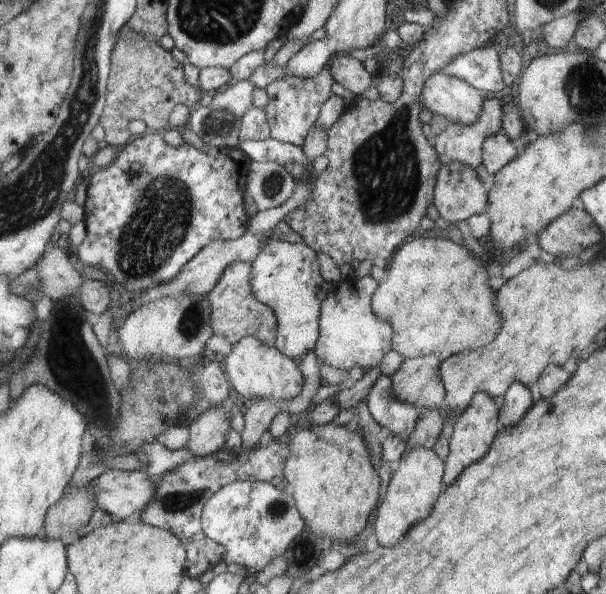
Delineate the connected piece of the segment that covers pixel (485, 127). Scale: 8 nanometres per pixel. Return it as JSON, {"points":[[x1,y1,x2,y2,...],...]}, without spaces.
{"points":[[485,94,483,112,474,125,450,122,446,131,432,136,439,158,446,164,464,163,478,168,483,164,483,145,489,137,501,132,502,108,498,96]]}

